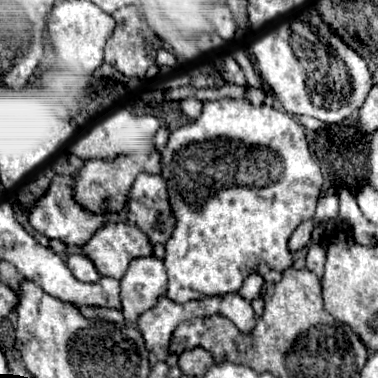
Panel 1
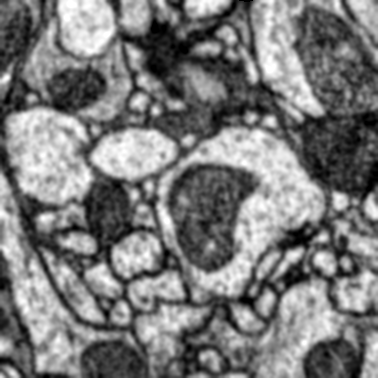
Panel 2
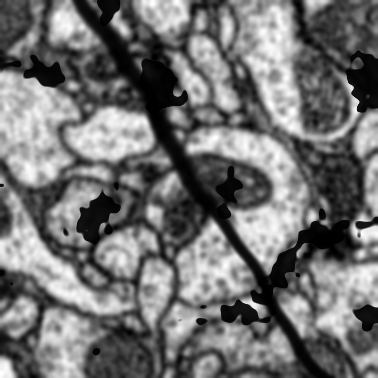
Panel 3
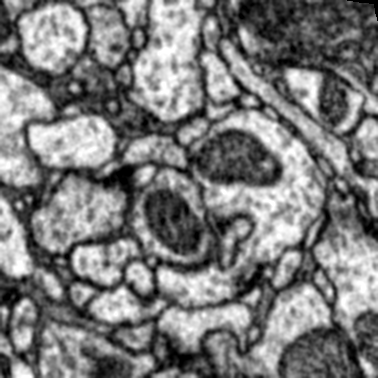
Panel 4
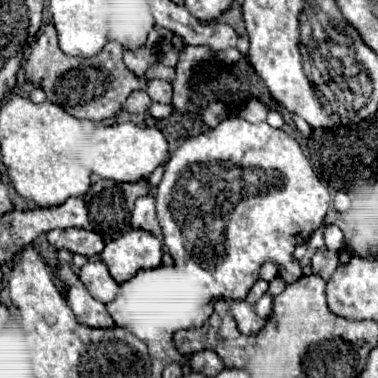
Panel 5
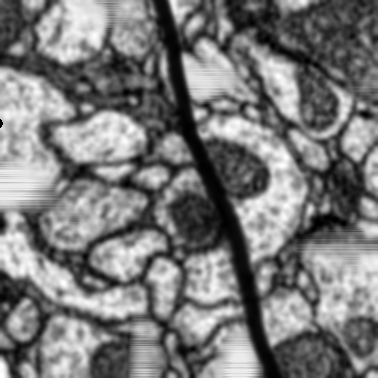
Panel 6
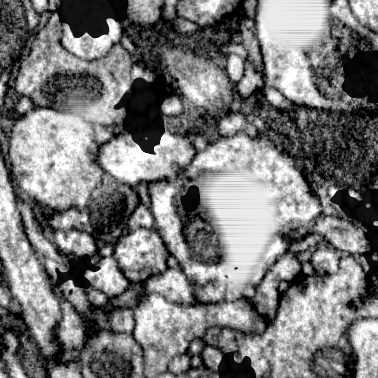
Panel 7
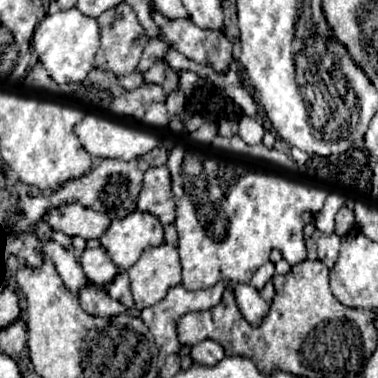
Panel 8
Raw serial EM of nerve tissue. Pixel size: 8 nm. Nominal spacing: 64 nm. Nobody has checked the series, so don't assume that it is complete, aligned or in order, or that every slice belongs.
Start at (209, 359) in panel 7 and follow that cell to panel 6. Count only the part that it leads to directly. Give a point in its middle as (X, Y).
(214, 371)

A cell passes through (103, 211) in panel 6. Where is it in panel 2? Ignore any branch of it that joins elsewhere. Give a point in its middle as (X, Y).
(83, 244)

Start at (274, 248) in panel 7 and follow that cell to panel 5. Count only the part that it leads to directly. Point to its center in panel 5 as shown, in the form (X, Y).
(269, 271)

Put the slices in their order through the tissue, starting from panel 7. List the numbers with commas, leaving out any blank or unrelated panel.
7, 2, 5, 8, 1, 3, 6, 4

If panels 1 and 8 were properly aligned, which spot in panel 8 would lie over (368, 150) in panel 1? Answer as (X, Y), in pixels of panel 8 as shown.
(368, 184)

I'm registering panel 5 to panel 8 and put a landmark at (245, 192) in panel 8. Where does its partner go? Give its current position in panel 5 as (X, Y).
(237, 218)

